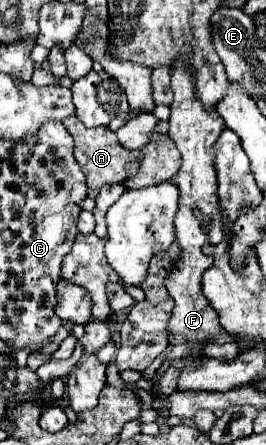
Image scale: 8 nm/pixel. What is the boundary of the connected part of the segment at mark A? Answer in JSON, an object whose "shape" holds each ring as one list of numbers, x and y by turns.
{"shape":[[75,115,67,117,63,121,63,125,73,137,73,152,86,177,87,196,95,199,99,189,101,189,101,185,105,185,105,183,123,183,123,179,125,179,125,163,129,161,129,157,137,157,137,153,125,151,121,147,121,143,117,141,117,135,109,127,87,128,81,121,77,121]]}

